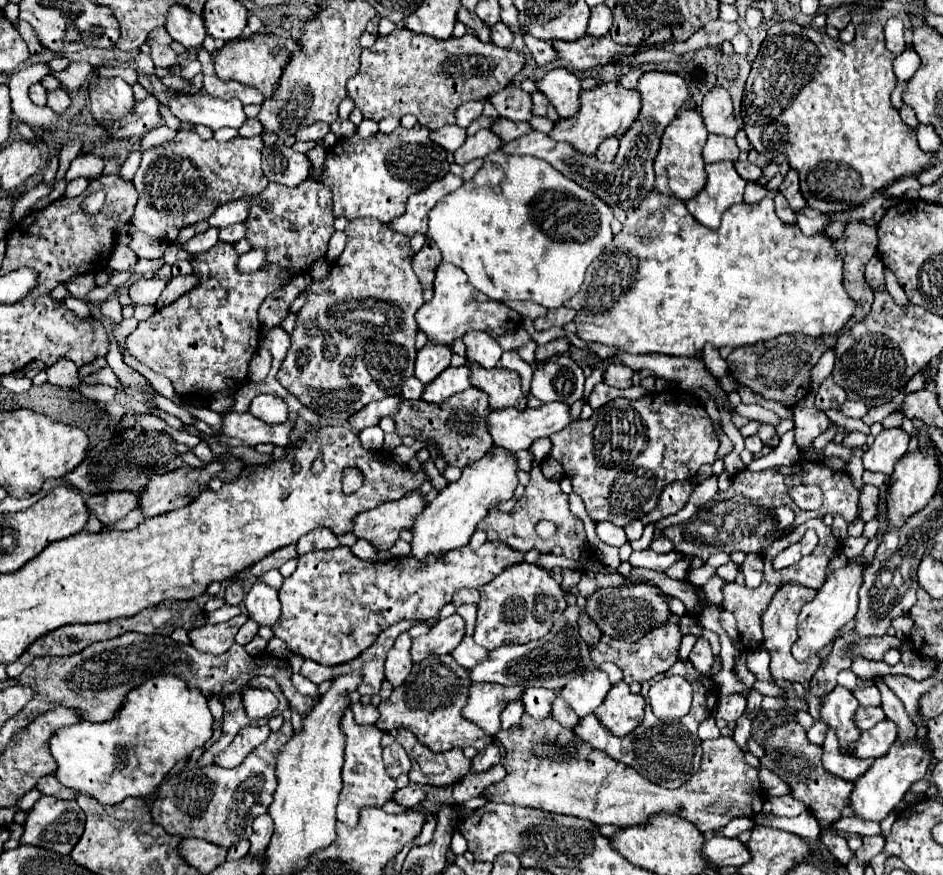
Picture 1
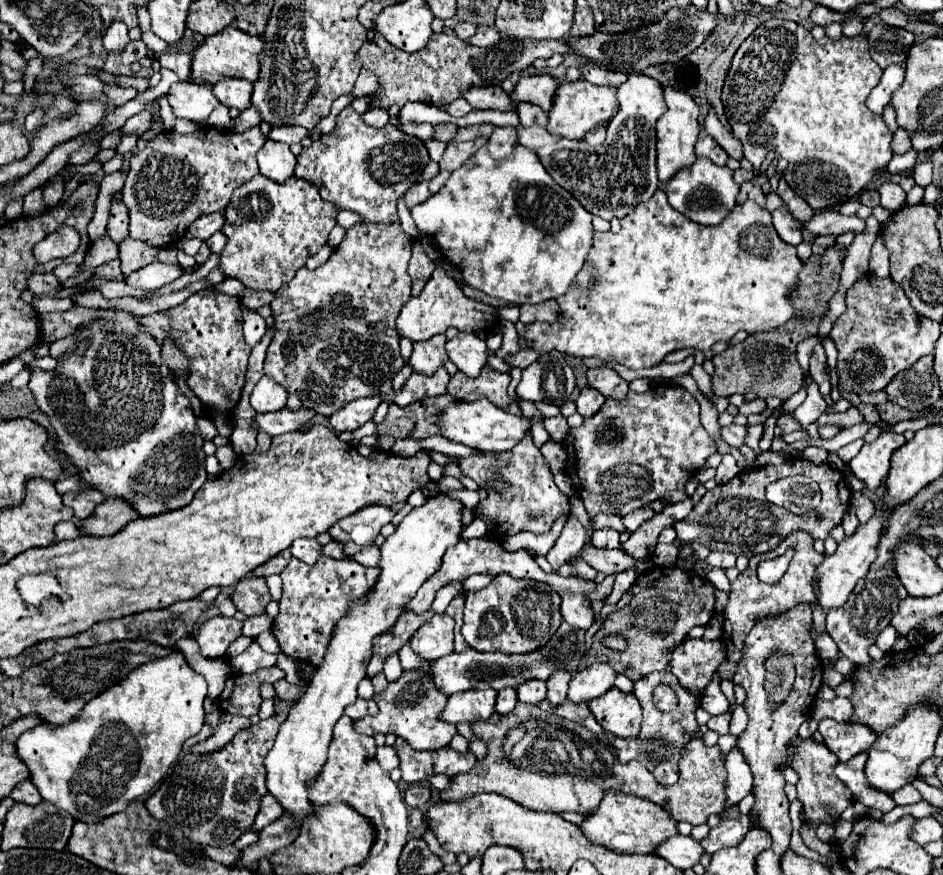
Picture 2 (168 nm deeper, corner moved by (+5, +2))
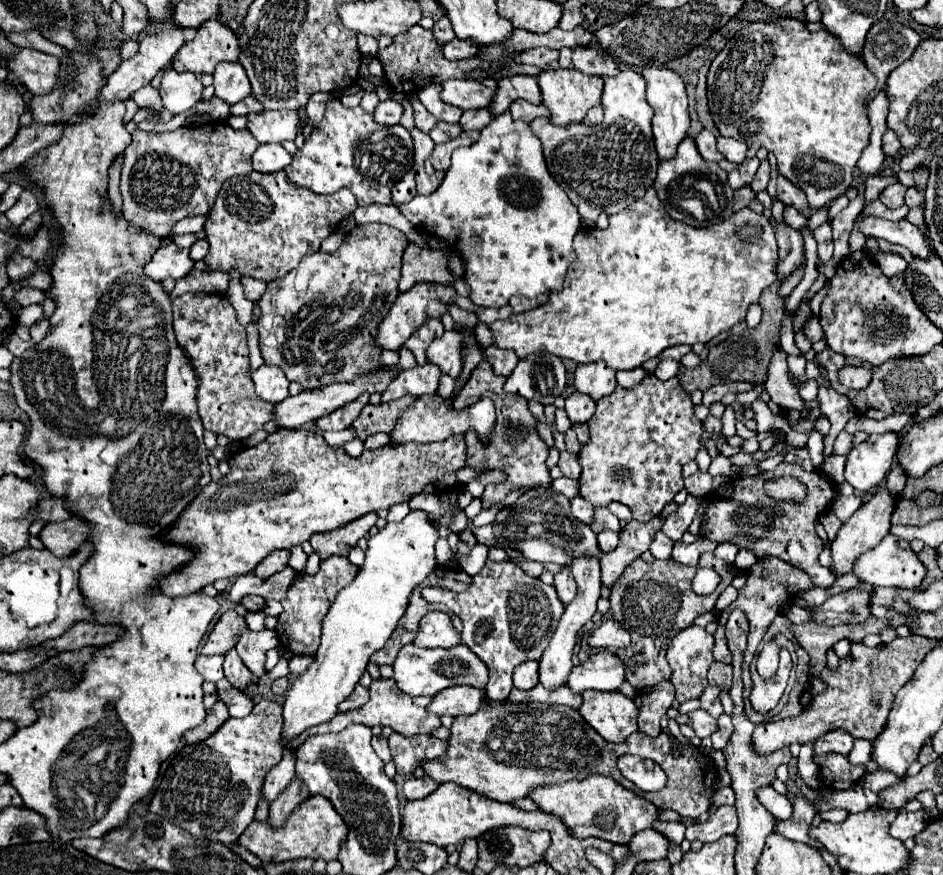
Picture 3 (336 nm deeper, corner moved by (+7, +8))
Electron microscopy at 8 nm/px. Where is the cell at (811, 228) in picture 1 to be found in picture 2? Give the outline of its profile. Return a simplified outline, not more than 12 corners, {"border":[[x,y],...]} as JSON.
{"border":[[822,210],[802,226],[812,234],[860,234],[864,220]]}

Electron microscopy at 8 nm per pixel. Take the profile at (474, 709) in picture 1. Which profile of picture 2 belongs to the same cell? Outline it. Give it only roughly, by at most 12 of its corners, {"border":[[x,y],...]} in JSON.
{"border":[[496,690],[452,694],[440,718],[478,722],[494,714]]}

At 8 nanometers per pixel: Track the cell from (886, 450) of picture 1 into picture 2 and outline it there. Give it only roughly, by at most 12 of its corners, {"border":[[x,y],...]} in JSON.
{"border":[[882,432],[850,460],[854,476],[876,490],[902,434]]}

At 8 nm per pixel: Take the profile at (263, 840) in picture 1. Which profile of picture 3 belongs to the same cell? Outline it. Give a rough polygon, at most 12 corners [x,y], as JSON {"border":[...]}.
{"border":[[294,752],[282,760],[264,780],[264,798],[272,802],[294,778]]}

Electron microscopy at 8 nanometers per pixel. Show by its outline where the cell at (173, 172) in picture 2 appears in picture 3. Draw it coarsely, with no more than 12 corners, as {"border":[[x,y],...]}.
{"border":[[226,122],[132,134],[122,216],[164,238],[258,142]]}

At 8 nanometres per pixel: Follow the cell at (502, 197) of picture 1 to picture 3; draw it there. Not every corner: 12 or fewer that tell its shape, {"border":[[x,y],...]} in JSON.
{"border":[[508,112],[394,204],[470,300],[562,288],[580,214]]}

